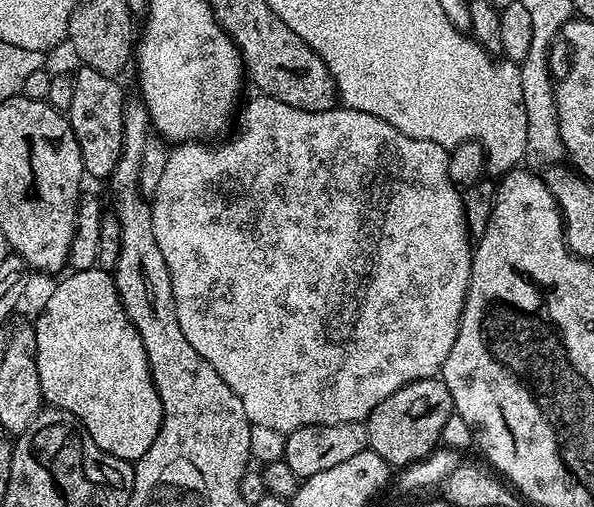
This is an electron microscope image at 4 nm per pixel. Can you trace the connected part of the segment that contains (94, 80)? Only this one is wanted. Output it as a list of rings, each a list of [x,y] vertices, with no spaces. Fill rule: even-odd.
[[[78,68],[78,73],[72,74],[74,95],[71,99],[71,107],[67,111],[71,131],[75,131],[75,143],[79,143],[79,155],[83,155],[83,167],[90,178],[102,177],[108,179],[113,176],[115,167],[121,158],[123,151],[123,111],[127,94],[121,90],[120,80],[117,77],[108,77],[94,69]]]

